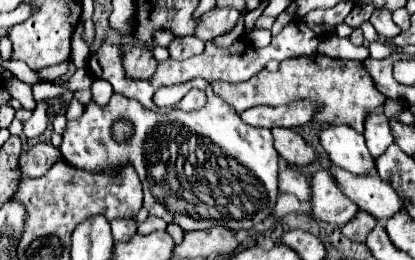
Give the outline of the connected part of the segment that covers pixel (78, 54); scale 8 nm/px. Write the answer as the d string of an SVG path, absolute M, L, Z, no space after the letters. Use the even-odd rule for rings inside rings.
M79 24L77 30L75 30L75 36L73 36L73 54L71 54L71 60L77 68L85 68L87 66L87 58L89 58L89 46L87 42L83 40L83 32L85 32L85 24Z

